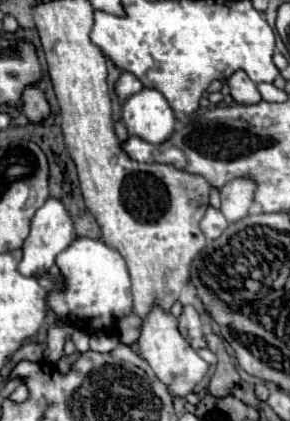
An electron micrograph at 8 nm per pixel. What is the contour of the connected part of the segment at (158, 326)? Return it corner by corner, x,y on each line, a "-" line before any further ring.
154,303
148,311
148,315
140,323
140,337
138,337
140,355
148,361
152,371
158,375
160,381
164,381
172,395
188,395
200,379
208,371
208,363
198,357
198,353
190,347
190,343
180,335
178,331
178,317
174,317
170,311
164,311
158,303

